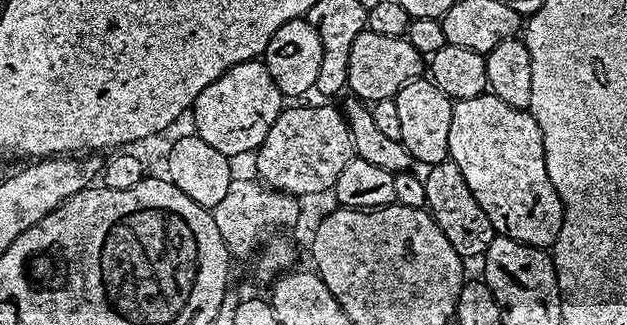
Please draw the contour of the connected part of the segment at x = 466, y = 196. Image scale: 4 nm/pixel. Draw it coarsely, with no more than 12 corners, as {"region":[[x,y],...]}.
{"region":[[448,160],[428,167],[425,202],[458,256],[491,248],[494,219]]}

